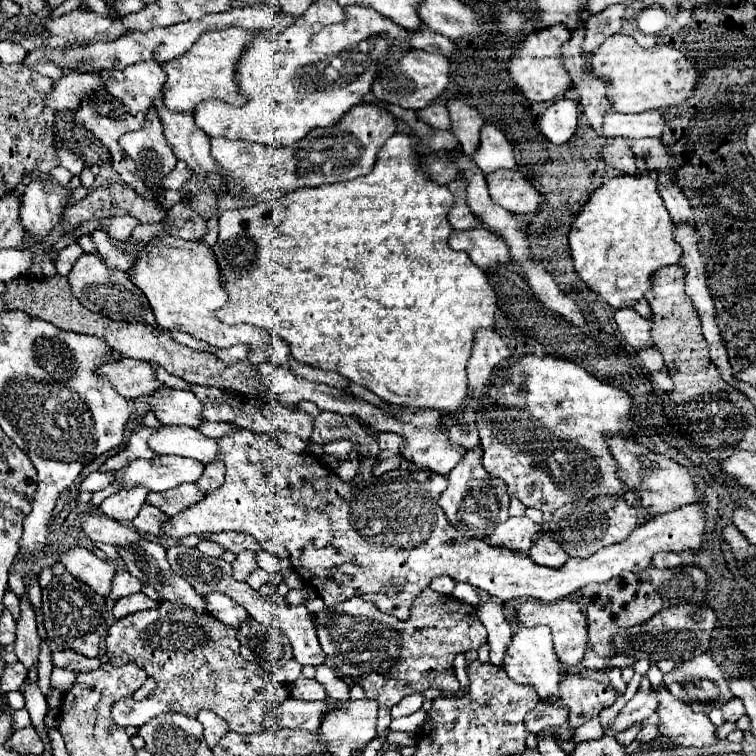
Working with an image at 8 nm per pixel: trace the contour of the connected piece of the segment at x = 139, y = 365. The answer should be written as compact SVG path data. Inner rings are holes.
M120 359L118 363L108 363L100 369L106 375L114 389L130 399L152 395L156 389L162 389L162 381L156 379L156 367L140 359Z

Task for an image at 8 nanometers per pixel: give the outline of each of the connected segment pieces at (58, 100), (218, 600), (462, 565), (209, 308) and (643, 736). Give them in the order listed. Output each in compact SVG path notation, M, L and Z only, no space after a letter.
M70 71L70 73L64 73L60 81L54 83L54 91L46 97L46 103L54 111L76 109L86 97L100 91L100 87L102 87L102 75Z
M212 593L212 595L204 595L204 603L208 607L208 611L220 619L224 625L228 627L234 627L238 629L240 623L244 619L248 619L248 613L244 607L236 605L236 601L228 599L226 595L220 595L220 593Z
M238 429L238 431L234 431L232 435L218 439L218 445L220 445L220 449L222 449L220 459L222 459L224 465L226 465L226 481L224 481L224 485L222 485L220 489L216 489L214 493L206 495L200 503L196 503L196 505L192 505L192 507L184 509L182 513L178 513L178 515L174 515L174 517L170 517L168 523L164 523L166 535L170 535L170 537L174 537L174 539L180 539L180 537L192 535L192 533L242 531L242 533L252 535L258 543L264 543L264 539L268 539L268 541L278 541L278 543L286 543L286 549L288 549L288 553L290 553L290 563L292 563L294 571L298 573L298 577L304 581L306 587L314 589L314 591L324 599L324 603L326 603L330 609L336 609L336 605L340 605L340 603L344 603L344 601L348 601L348 599L352 599L352 597L362 597L364 601L370 601L372 605L376 605L380 611L384 611L384 613L388 613L388 615L394 615L394 617L406 621L406 619L408 619L408 613L410 613L410 603L420 595L420 591L424 591L424 589L430 585L430 581L432 581L434 577L440 577L440 575L448 575L448 577L452 577L454 581L466 581L466 583L470 583L470 585L474 585L474 587L480 587L480 589L488 591L490 595L494 595L494 597L498 597L498 599L502 599L502 601L518 599L518 597L530 597L530 599L538 599L538 601L558 601L558 599L566 599L568 595L580 591L582 587L586 587L586 585L590 585L590 583L608 581L608 579L612 579L612 577L618 577L618 575L624 573L624 571L634 571L634 573L636 573L636 571L644 571L644 569L650 565L652 555L656 555L656 553L660 553L660 551L678 551L678 553L680 553L680 551L698 551L698 549L702 549L704 543L706 543L706 541L704 541L704 535L706 535L704 523L706 523L706 509L708 509L708 503L692 503L692 505L682 505L682 507L678 507L678 509L674 509L674 511L668 511L668 513L664 513L664 515L652 517L650 521L638 525L626 541L616 543L616 545L602 547L600 551L596 551L596 553L590 555L588 559L568 559L568 561L564 563L562 569L550 569L550 567L542 567L542 565L534 563L530 557L518 557L518 555L512 555L510 551L502 551L502 549L498 549L498 547L492 547L492 545L488 545L486 541L480 541L480 539L464 539L464 537L452 527L452 523L448 523L448 519L446 519L442 507L438 505L438 497L440 497L442 491L448 487L448 479L442 477L442 475L438 475L438 473L434 473L434 471L430 471L430 469L426 469L426 471L394 469L394 471L384 473L382 477L374 477L374 475L372 475L372 465L378 463L378 457L376 457L376 455L368 455L368 457L360 459L358 475L356 475L350 483L344 483L336 473L328 471L328 469L320 463L320 459L314 457L314 455L284 455L284 449L282 449L282 447L278 445L278 441L272 439L270 435L258 435L258 433L252 433L252 431L248 431L248 429Z
M156 237L140 253L138 261L132 267L132 283L144 291L154 311L156 323L168 331L182 331L194 339L206 341L218 349L246 343L252 349L270 347L272 357L280 357L280 347L286 343L274 335L268 335L264 329L248 327L230 327L216 319L214 311L228 305L228 291L220 275L220 267L212 249L200 241L182 241L178 237Z
M654 713L654 715L650 715L650 717L644 721L638 737L640 737L642 743L648 743L648 741L656 739L658 735L660 735L660 719L656 719L656 713Z

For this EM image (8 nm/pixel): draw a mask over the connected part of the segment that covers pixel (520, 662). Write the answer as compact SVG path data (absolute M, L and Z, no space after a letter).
M544 625L536 627L516 627L512 633L512 639L504 653L504 665L502 669L508 673L508 677L520 685L532 685L536 687L538 695L542 699L558 697L558 681L564 671L564 665L560 659L556 659L556 653L552 649L552 635L550 629Z

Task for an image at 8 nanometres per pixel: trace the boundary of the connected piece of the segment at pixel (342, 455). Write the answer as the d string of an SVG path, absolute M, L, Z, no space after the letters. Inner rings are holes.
M334 441L334 443L330 443L330 445L324 445L324 453L336 457L338 461L348 459L350 453L358 453L358 455L360 455L358 445L352 445L350 441Z

